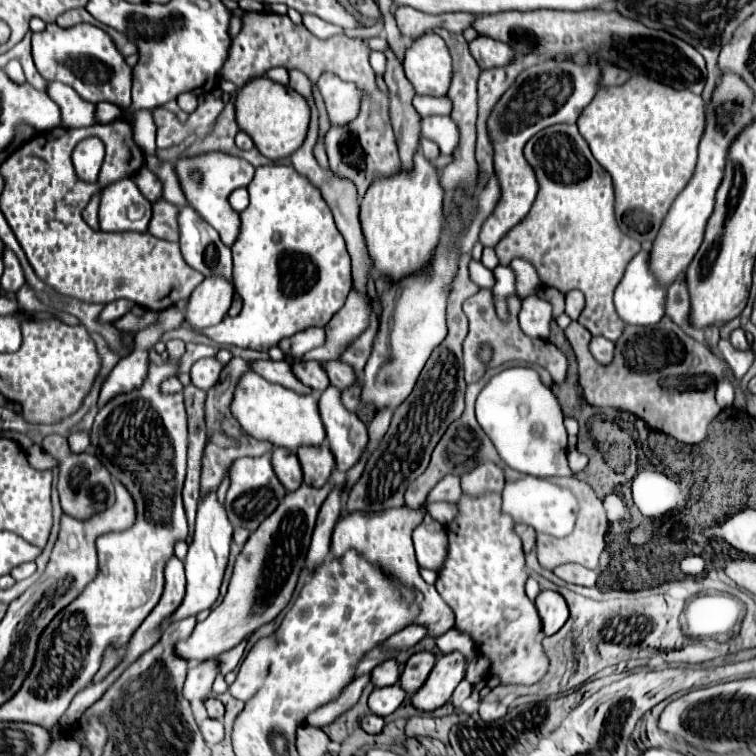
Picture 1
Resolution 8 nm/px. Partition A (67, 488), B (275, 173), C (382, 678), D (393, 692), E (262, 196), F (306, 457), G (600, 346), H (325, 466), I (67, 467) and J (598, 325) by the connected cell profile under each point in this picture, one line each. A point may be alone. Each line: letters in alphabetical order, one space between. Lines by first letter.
A I
B E
C
D
F H
G
J

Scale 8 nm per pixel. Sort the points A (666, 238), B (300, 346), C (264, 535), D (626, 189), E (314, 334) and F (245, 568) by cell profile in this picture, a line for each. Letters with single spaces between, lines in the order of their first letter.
A
B E
C F
D

